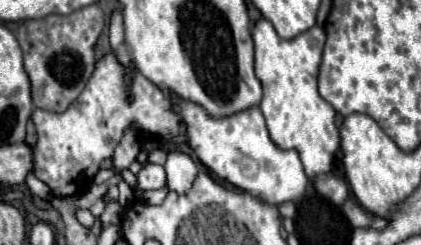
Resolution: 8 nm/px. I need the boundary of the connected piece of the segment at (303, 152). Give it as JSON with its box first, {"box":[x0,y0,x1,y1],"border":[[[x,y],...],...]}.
{"box":[252,17,340,179],"border":[[[262,17],[254,23],[252,39],[256,77],[264,89],[260,111],[266,117],[272,141],[282,149],[296,149],[310,179],[318,173],[328,173],[340,147],[340,135],[334,107],[326,103],[318,93],[318,67],[326,41],[324,29],[314,25],[294,39],[282,39],[274,31],[272,23]]]}

